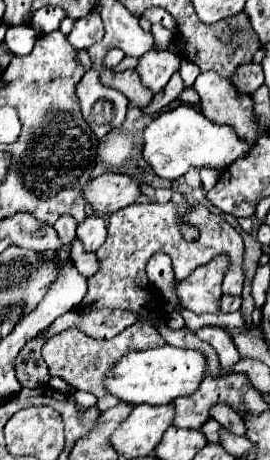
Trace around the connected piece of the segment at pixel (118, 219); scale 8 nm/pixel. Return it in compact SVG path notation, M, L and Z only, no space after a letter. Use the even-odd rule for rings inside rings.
M173 201L165 205L135 203L131 207L125 207L109 217L107 241L97 251L99 271L87 279L87 295L75 311L89 313L93 309L119 307L135 313L139 319L113 339L93 339L75 327L51 337L43 345L43 359L53 377L67 379L79 391L89 391L95 397L103 397L109 393L105 387L107 373L115 367L115 363L119 363L123 355L127 355L129 351L145 351L165 345L165 339L157 329L157 321L163 321L167 317L167 311L145 273L145 265L155 253L165 253L171 257L177 281L187 279L199 265L211 261L215 255L227 253L233 261L233 267L223 279L223 293L241 295L243 291L243 239L237 229L233 229L221 215L213 215L203 205L189 205L185 215L179 215L179 209ZM181 225L197 227L199 237L195 241L187 241L181 233Z

